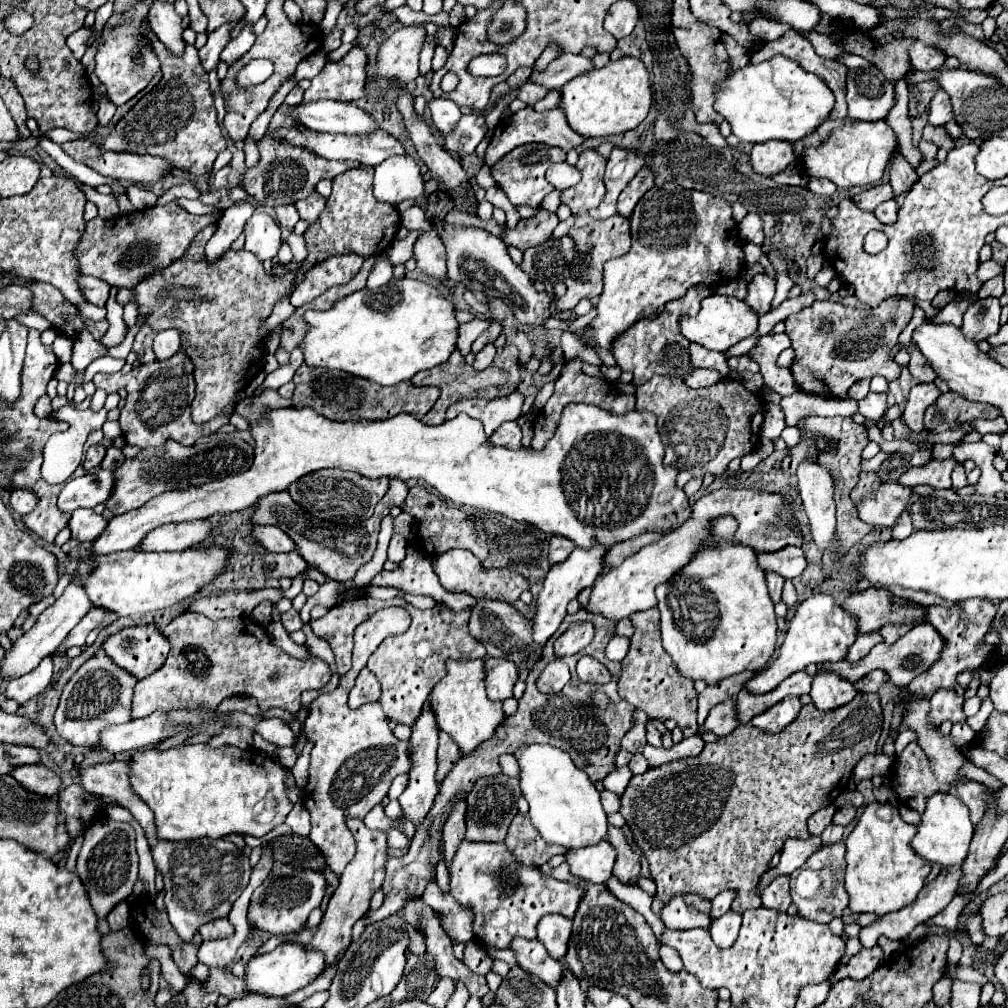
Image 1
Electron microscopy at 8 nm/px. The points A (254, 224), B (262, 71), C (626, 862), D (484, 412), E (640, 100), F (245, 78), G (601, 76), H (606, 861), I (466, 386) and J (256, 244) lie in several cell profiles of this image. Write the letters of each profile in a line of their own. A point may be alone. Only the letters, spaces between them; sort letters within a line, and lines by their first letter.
A J
B F
C
D
E G
H
I

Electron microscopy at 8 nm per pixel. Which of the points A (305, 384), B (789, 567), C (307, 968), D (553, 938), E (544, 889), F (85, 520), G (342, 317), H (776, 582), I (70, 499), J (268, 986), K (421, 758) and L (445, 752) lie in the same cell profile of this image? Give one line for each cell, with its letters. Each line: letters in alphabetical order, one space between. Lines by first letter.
A
B
C J
D
E
F
G
H
I
K
L

